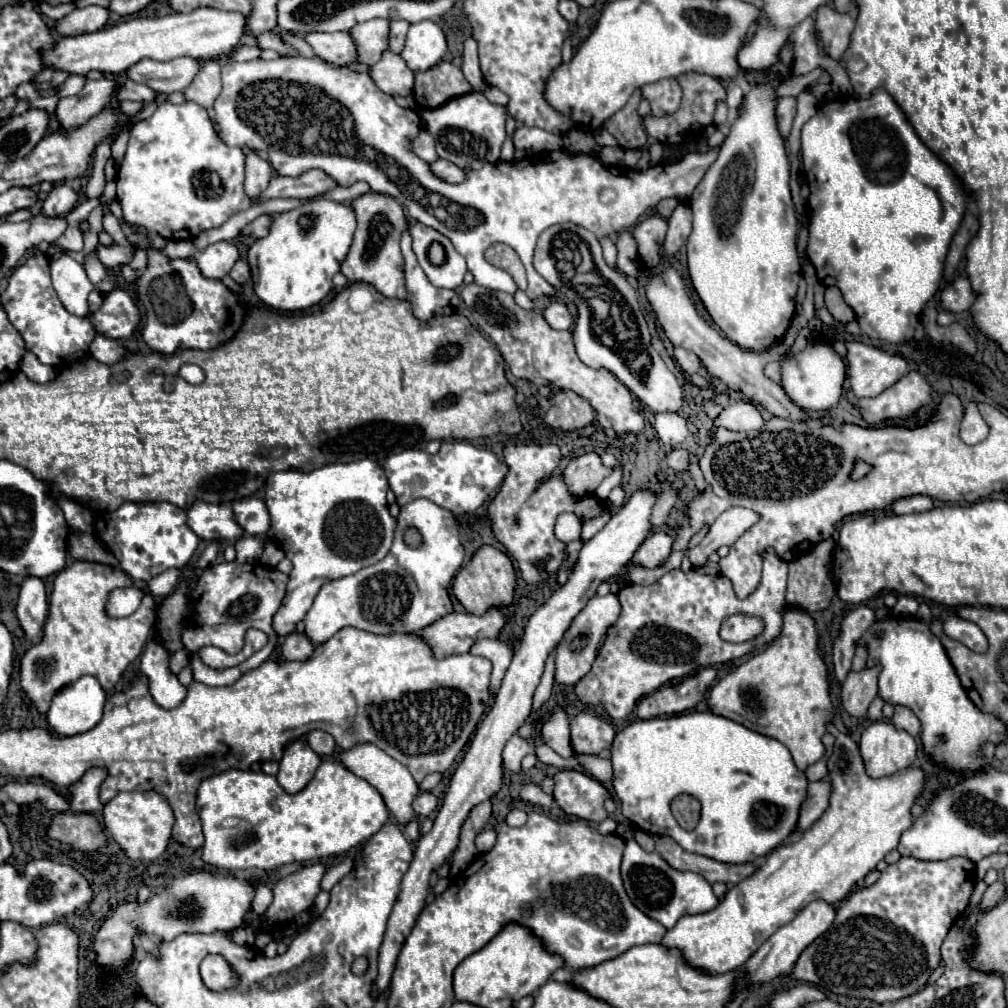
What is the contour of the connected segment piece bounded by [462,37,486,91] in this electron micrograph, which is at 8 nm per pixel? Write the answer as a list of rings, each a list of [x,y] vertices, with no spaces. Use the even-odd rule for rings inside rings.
[[[468,37],[464,43],[464,57],[462,57],[462,71],[466,75],[466,79],[470,81],[470,85],[476,91],[484,91],[486,83],[482,77],[482,71],[478,67],[478,43],[474,37]]]

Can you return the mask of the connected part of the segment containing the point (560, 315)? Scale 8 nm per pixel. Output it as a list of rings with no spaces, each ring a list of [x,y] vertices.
[[[554,301],[544,309],[544,317],[548,317],[548,325],[552,329],[570,329],[574,323],[572,313],[568,311],[566,303],[562,301]]]

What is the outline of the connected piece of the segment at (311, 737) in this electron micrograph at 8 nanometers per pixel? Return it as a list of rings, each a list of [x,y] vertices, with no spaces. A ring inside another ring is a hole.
[[[312,731],[308,733],[308,745],[322,757],[330,757],[336,753],[336,743],[330,733],[324,731]]]

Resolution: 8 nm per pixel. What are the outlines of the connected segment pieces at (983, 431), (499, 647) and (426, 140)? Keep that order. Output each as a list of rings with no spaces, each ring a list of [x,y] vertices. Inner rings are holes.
[[[968,403],[966,409],[964,409],[964,419],[962,419],[962,427],[960,427],[962,441],[968,443],[968,445],[976,445],[986,435],[988,435],[988,425],[982,419],[982,415],[978,413],[976,403]]]
[[[480,639],[470,653],[476,653],[476,655],[482,655],[486,659],[492,661],[492,681],[490,681],[490,691],[496,693],[500,683],[502,683],[502,677],[512,661],[512,645],[510,643],[504,643],[504,641],[498,641],[498,639]]]
[[[422,129],[416,137],[414,137],[414,141],[412,141],[412,151],[420,157],[420,159],[424,159],[424,161],[436,161],[438,159],[438,153],[436,153],[436,147],[434,147],[434,137],[432,137],[432,133],[428,133],[426,129]]]

